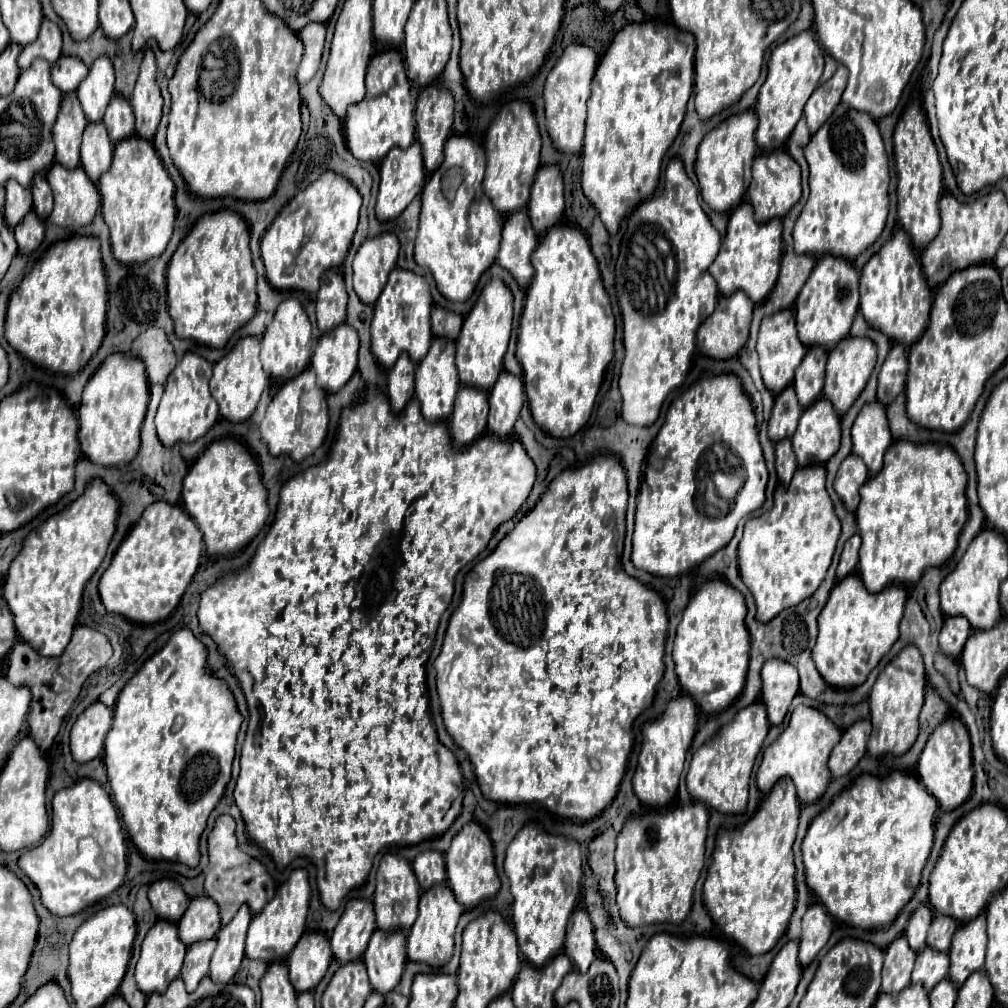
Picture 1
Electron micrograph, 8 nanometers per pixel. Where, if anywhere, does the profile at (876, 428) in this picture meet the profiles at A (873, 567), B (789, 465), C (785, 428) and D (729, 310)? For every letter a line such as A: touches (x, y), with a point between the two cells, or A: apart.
A: touches (883, 461)
B: apart
C: apart
D: apart

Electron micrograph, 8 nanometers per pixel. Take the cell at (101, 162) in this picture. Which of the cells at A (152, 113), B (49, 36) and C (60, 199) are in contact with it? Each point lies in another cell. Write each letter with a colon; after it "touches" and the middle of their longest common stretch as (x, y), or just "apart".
A: apart
B: apart
C: touches (87, 175)

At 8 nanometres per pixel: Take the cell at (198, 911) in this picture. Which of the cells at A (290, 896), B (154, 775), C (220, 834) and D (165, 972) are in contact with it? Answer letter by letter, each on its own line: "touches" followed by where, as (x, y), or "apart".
A: apart
B: apart
C: touches (217, 907)
D: touches (179, 936)

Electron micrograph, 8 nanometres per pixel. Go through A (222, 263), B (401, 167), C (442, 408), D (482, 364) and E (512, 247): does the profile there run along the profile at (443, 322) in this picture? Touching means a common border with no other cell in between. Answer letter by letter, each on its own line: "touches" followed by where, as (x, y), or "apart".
A: apart
B: apart
C: touches (444, 337)
D: touches (461, 328)
E: apart

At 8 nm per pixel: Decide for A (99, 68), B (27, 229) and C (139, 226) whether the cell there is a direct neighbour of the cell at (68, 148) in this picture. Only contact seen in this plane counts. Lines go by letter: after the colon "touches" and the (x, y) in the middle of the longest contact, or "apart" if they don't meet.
A: touches (82, 107)
B: apart
C: apart

